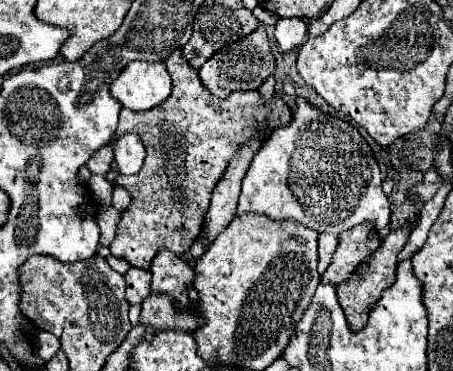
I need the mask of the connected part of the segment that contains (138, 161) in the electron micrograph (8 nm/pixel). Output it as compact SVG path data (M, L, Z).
M127 133L114 144L114 155L117 169L121 174L137 174L145 160L145 146L139 140L139 135Z

